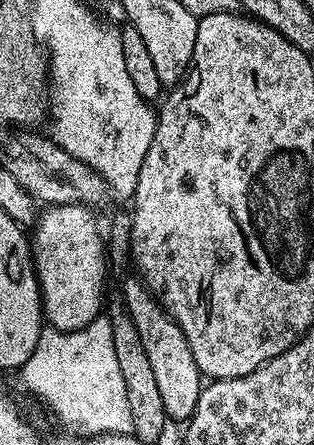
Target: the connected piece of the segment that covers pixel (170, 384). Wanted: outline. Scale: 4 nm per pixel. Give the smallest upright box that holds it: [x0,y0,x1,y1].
[122,279,204,421]

